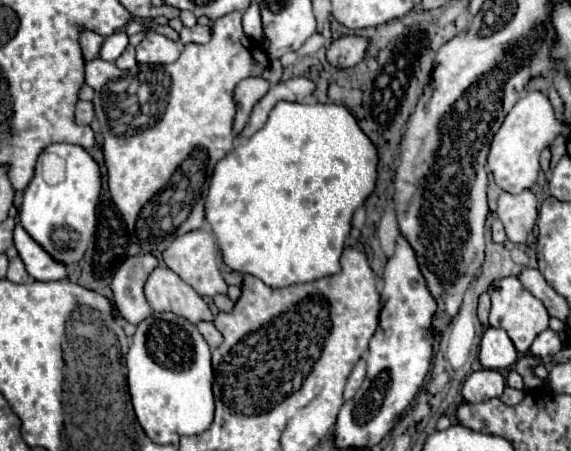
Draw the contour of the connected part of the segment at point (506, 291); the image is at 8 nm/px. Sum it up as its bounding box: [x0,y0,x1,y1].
[489,277,549,353]

